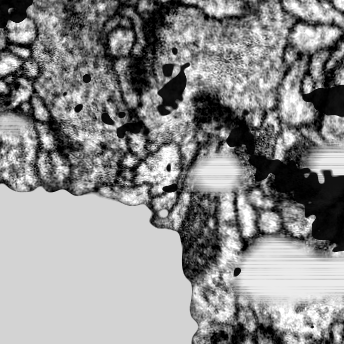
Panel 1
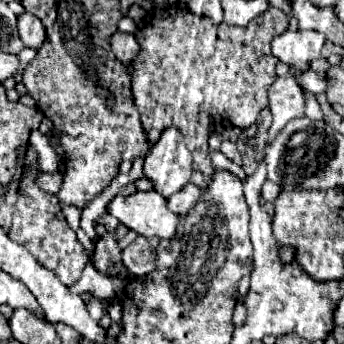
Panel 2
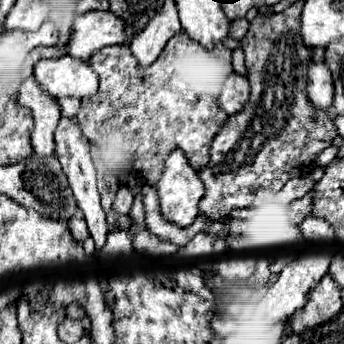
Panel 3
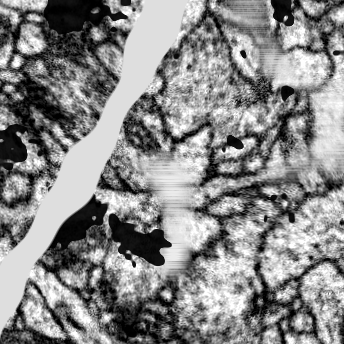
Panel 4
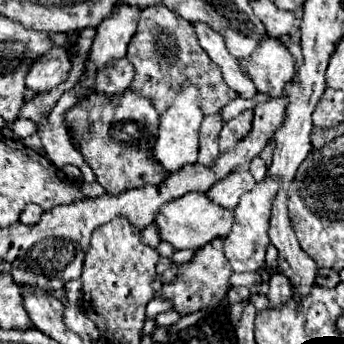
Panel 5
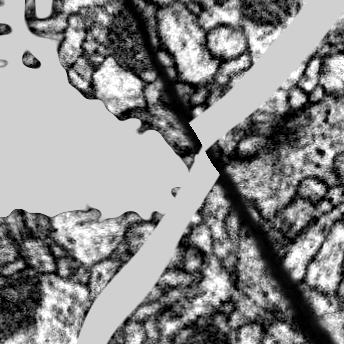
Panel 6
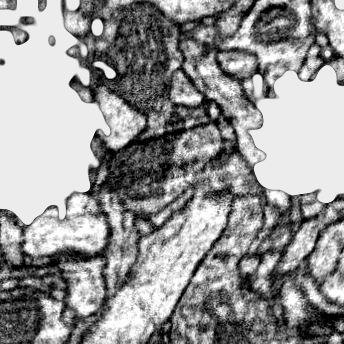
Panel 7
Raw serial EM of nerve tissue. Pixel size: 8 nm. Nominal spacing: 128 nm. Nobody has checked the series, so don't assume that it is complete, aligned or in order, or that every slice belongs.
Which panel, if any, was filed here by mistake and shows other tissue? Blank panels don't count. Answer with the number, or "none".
none

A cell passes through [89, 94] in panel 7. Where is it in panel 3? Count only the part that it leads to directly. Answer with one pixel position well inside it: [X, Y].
[125, 197]

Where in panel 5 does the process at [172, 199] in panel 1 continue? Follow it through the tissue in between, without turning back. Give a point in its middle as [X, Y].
[229, 192]

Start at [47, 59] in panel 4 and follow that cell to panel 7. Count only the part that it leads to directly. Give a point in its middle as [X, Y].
[151, 172]

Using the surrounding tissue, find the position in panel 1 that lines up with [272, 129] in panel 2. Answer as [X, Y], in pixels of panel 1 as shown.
[274, 139]

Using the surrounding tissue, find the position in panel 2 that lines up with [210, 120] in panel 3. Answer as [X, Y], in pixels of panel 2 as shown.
[152, 83]

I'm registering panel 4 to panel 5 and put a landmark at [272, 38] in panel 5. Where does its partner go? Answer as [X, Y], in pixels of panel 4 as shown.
[303, 52]

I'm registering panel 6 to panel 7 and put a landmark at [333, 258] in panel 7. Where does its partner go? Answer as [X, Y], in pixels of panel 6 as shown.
[340, 253]

